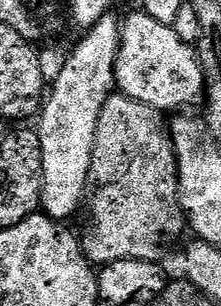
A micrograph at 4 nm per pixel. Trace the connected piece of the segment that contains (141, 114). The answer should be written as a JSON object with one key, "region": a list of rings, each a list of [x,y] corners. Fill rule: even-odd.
{"region":[[[121,93],[111,94],[110,100],[104,105],[100,113],[100,121],[96,125],[96,137],[94,138],[94,148],[92,149],[92,165],[90,166],[90,183],[92,190],[88,195],[88,207],[90,203],[90,232],[81,236],[82,249],[86,253],[87,259],[94,265],[105,265],[116,261],[148,261],[158,263],[170,251],[170,246],[182,235],[182,230],[187,230],[186,215],[180,205],[178,196],[178,162],[174,156],[174,144],[170,141],[167,124],[162,123],[163,116],[156,109],[144,105],[135,99],[129,99],[127,95]]]}

